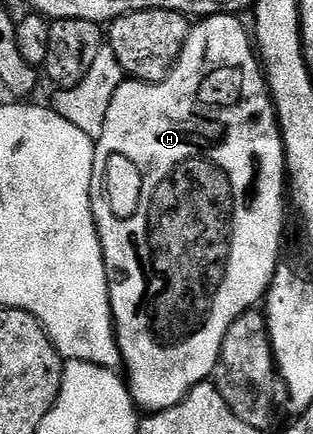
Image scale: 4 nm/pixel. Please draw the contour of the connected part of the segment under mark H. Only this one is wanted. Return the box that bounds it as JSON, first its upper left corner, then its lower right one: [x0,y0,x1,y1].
[92,16,286,414]

